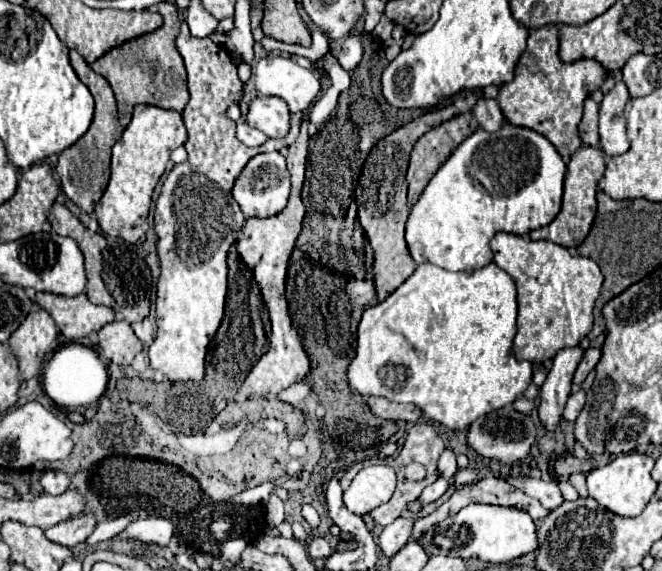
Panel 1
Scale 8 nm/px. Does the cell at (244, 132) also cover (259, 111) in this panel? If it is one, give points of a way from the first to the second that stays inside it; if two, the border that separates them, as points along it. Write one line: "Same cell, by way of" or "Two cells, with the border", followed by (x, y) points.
Two cells, with the border (246, 121), (248, 125), (251, 125), (252, 127), (254, 127), (254, 129), (259, 129), (260, 131), (262, 131), (262, 133), (265, 133), (269, 138)

